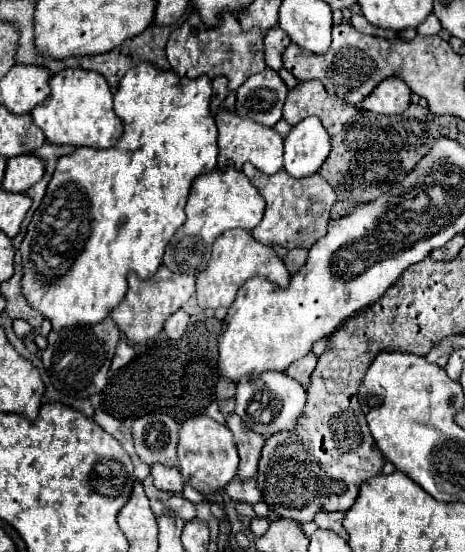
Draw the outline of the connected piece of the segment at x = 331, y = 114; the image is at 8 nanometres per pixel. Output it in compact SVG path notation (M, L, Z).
M303 81L289 91L283 105L283 119L289 125L297 125L309 115L317 115L325 131L333 137L337 135L349 119L359 113L359 107L345 105L339 99L331 97L321 81Z

